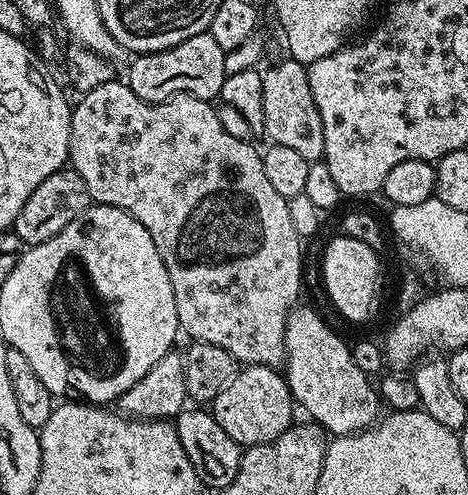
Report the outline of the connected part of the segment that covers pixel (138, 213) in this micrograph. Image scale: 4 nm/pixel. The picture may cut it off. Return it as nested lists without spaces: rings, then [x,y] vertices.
[[[115,79],[115,80],[112,80],[112,81],[110,81],[110,82],[106,82],[106,83],[102,83],[102,84],[100,84],[100,87],[95,87],[95,88],[93,88],[93,89],[92,89],[92,90],[90,90],[90,91],[88,91],[88,92],[87,92],[87,93],[83,93],[83,94],[81,94],[81,96],[79,96],[79,97],[78,97],[78,98],[77,98],[77,99],[78,99],[78,100],[79,100],[79,101],[78,101],[78,102],[77,102],[77,101],[76,101],[76,100],[75,100],[75,101],[74,101],[74,102],[73,102],[73,105],[72,105],[72,108],[71,108],[71,110],[70,110],[70,156],[69,156],[69,158],[68,158],[68,165],[69,165],[69,168],[71,168],[71,169],[74,169],[74,170],[75,170],[75,171],[76,171],[76,175],[80,175],[80,179],[84,179],[84,187],[88,187],[88,195],[89,195],[89,196],[90,196],[90,199],[91,199],[91,202],[93,202],[93,204],[95,204],[95,205],[107,205],[107,206],[108,206],[108,207],[120,207],[120,211],[128,211],[128,215],[132,215],[132,219],[136,219],[136,220],[137,220],[137,221],[139,221],[139,222],[140,222],[140,223],[144,223],[144,227],[145,227],[145,228],[146,228],[146,230],[147,230],[147,231],[148,231],[148,235],[152,235],[152,243],[156,243],[156,251],[160,251],[160,259],[164,259],[164,267],[168,267],[168,279],[172,279],[172,291],[173,291],[173,292],[174,292],[174,294],[175,294],[175,295],[176,295],[176,315],[177,315],[177,316],[178,316],[178,328],[179,328],[179,330],[181,330],[181,332],[182,332],[182,333],[183,333],[183,334],[185,334],[185,336],[186,336],[186,333],[187,333],[187,335],[188,335],[188,336],[190,336],[190,338],[189,338],[189,340],[190,340],[190,341],[191,341],[191,342],[195,342],[195,341],[203,341],[203,342],[204,342],[204,343],[212,343],[212,347],[224,347],[224,351],[228,351],[228,355],[232,355],[232,356],[233,356],[233,357],[235,357],[235,358],[236,358],[236,359],[237,359],[237,360],[238,360],[238,361],[239,361],[239,363],[241,363],[241,364],[242,364],[242,365],[243,365],[243,366],[247,366],[247,365],[272,365],[272,366],[275,366],[275,367],[278,367],[278,366],[281,366],[281,365],[282,365],[282,364],[283,364],[283,362],[285,362],[285,360],[286,360],[286,340],[285,340],[285,339],[284,339],[284,331],[285,331],[285,330],[286,330],[286,320],[287,320],[287,319],[288,319],[288,315],[289,315],[289,314],[290,314],[290,310],[291,310],[291,309],[293,309],[293,308],[295,308],[295,306],[297,306],[297,305],[298,305],[298,304],[299,304],[299,301],[300,301],[300,298],[298,298],[298,292],[300,292],[300,291],[301,291],[301,289],[302,289],[302,245],[304,245],[304,241],[303,241],[303,238],[301,238],[301,237],[298,237],[298,236],[297,236],[297,235],[296,235],[296,227],[292,227],[292,215],[291,215],[291,214],[290,214],[290,203],[289,203],[289,200],[287,200],[287,198],[285,198],[285,197],[281,197],[281,196],[280,196],[280,195],[279,195],[279,194],[278,194],[278,192],[276,192],[276,190],[274,190],[274,189],[273,189],[273,188],[272,188],[272,183],[271,183],[271,181],[270,181],[270,180],[268,180],[268,179],[267,179],[267,178],[266,178],[266,175],[265,175],[265,172],[264,172],[264,163],[263,163],[263,162],[262,162],[262,155],[261,155],[261,152],[259,152],[259,150],[258,150],[258,149],[257,149],[257,148],[256,148],[256,149],[255,149],[255,150],[254,150],[254,149],[253,149],[253,147],[252,147],[252,146],[253,146],[253,144],[251,144],[251,142],[250,142],[250,141],[245,141],[245,140],[244,140],[244,139],[236,139],[236,138],[234,138],[234,137],[233,137],[233,135],[228,135],[228,131],[224,131],[224,126],[222,126],[222,125],[221,125],[221,123],[220,123],[220,119],[219,119],[219,118],[218,118],[218,110],[217,110],[217,108],[215,108],[215,106],[214,106],[214,105],[213,105],[213,104],[211,104],[211,102],[208,102],[208,101],[201,101],[201,100],[200,100],[200,99],[196,99],[196,98],[195,98],[195,97],[193,97],[193,95],[192,95],[192,94],[190,94],[190,93],[181,93],[181,94],[180,94],[180,95],[176,95],[176,96],[175,96],[175,97],[170,97],[170,98],[169,98],[169,99],[168,99],[168,100],[167,100],[167,101],[156,101],[156,102],[152,102],[152,101],[145,101],[145,100],[144,100],[144,99],[140,99],[140,95],[136,95],[136,91],[132,91],[132,90],[131,90],[131,89],[130,89],[130,87],[129,87],[129,84],[127,84],[127,82],[126,82],[126,81],[125,81],[125,80],[122,80],[122,81],[121,81],[121,79]]]

